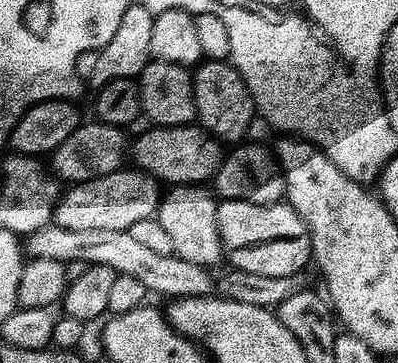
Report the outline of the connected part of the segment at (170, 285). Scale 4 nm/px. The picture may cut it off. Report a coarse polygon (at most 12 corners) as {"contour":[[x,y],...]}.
{"contour":[[127,230],[26,235],[30,257],[85,260],[163,300],[216,293],[214,273],[157,256]]}

